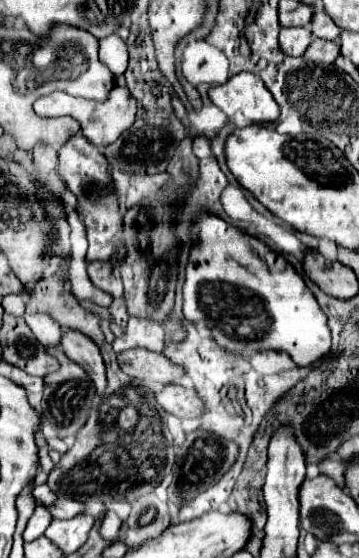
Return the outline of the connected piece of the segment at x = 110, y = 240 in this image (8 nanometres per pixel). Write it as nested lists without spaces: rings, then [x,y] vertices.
[[[72,135],[58,153],[58,173],[66,181],[66,187],[78,197],[78,213],[84,217],[86,233],[88,233],[88,255],[86,259],[122,259],[122,253],[114,253],[118,241],[122,241],[122,213],[116,189],[112,185],[110,167],[104,155],[96,151],[96,147],[82,139],[82,135]]]

